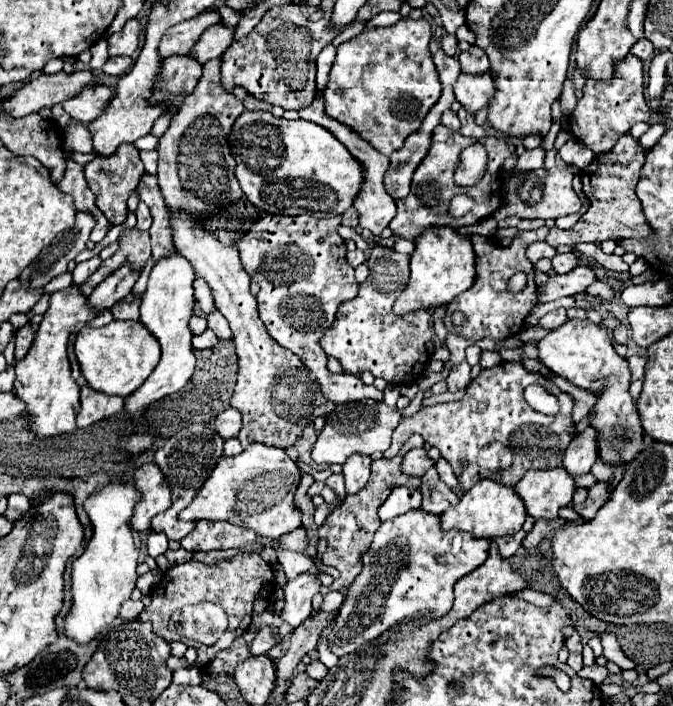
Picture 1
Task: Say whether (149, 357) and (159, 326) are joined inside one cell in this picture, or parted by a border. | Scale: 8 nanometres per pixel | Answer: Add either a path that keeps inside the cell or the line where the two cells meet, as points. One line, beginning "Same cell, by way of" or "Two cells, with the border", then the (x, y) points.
Two cells, with the border (147, 377), (159, 364), (161, 350), (156, 337), (152, 336), (152, 333), (148, 332), (147, 328), (144, 328), (141, 320)

